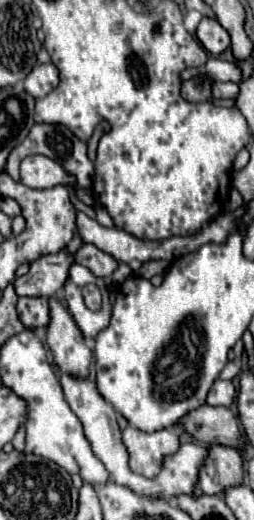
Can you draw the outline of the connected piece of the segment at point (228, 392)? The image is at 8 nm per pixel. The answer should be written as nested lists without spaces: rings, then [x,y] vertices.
[[[215,380],[209,394],[207,394],[207,404],[209,406],[231,406],[235,400],[235,388],[231,380]]]

